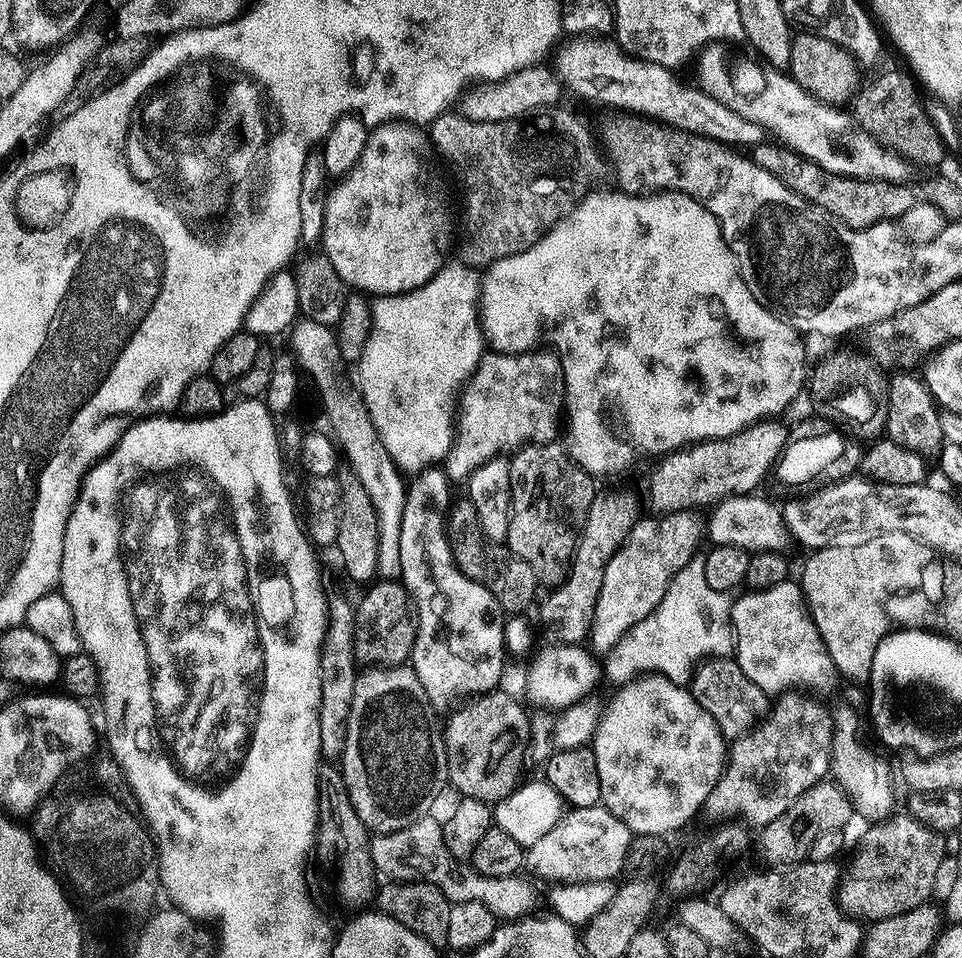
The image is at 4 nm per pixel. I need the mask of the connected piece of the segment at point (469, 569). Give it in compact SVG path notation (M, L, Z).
M460 498L451 505L448 522L448 540L452 543L452 553L456 564L474 582L486 586L490 594L500 603L505 613L520 612L528 608L537 599L538 581L534 570L522 558L518 558L503 543L488 540L478 520L478 510L474 510L474 502Z

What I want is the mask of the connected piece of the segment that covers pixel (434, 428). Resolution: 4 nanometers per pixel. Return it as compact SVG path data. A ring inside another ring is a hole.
M459 262L445 263L444 267L439 268L426 283L420 288L412 288L409 292L401 292L403 300L393 300L391 296L376 296L372 300L372 333L364 347L364 353L360 355L358 367L360 367L360 376L364 379L364 396L368 399L366 403L367 411L370 413L372 425L376 428L379 440L382 446L390 454L390 458L396 463L396 467L404 474L415 474L422 469L429 467L433 462L440 462L448 455L452 449L456 438L456 424L458 421L458 397L462 389L469 383L473 372L480 364L480 358L486 351L486 341L484 338L484 329L482 327L482 312L478 305L481 303L482 276L475 268L470 268L466 264ZM404 356L432 356L428 364L432 368L404 368Z

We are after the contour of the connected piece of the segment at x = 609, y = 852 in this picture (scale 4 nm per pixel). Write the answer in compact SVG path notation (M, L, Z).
M597 806L595 808L572 808L571 810L565 811L564 817L554 826L554 830L549 830L547 834L543 836L543 838L538 838L538 842L534 842L526 852L526 860L530 865L532 864L532 868L537 872L540 876L546 876L550 882L565 882L567 884L581 884L582 882L586 882L587 880L610 880L615 881L617 879L616 875L619 874L620 871L623 870L624 864L626 868L626 861L630 856L630 849L632 847L632 842L634 839L634 833L630 831L620 821L618 818L614 816L610 812L610 810L604 808L603 806Z

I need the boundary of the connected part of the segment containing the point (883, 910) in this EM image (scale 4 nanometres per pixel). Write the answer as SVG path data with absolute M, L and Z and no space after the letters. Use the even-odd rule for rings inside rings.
M893 814L887 820L873 823L865 828L868 829L865 830L864 837L856 848L856 857L842 876L838 898L840 907L853 918L859 918L864 922L875 922L912 910L919 904L929 903L933 895L934 874L938 874L938 866L942 866L942 858L946 854L945 837L907 814L901 816Z

